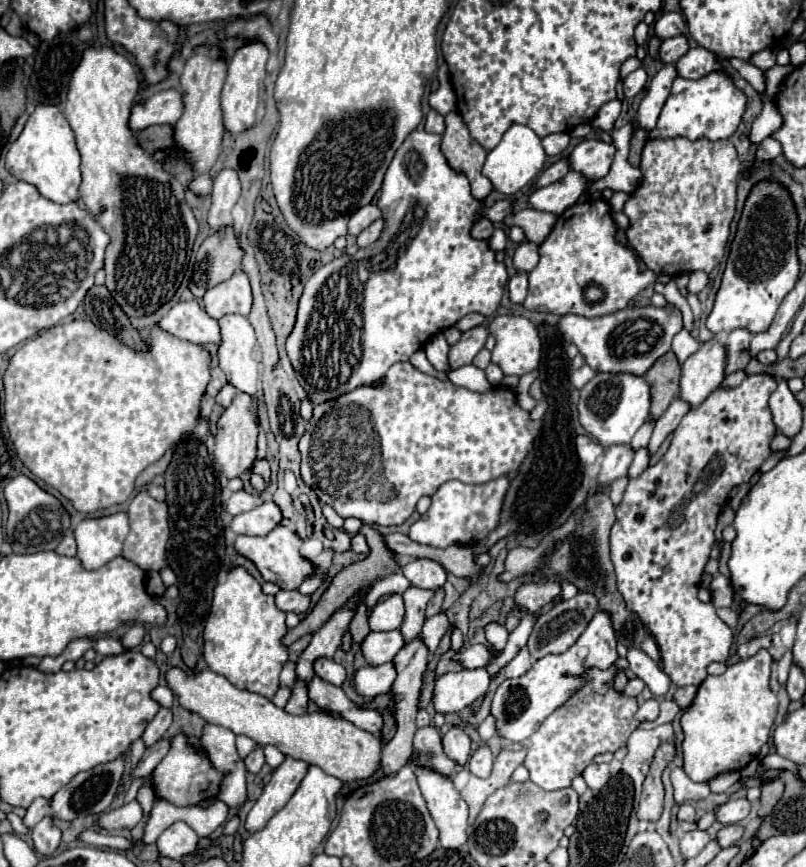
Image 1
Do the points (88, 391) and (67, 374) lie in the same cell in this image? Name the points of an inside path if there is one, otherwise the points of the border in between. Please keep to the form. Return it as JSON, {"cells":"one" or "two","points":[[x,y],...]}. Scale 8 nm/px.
{"cells":"one","points":[[87,389]]}

